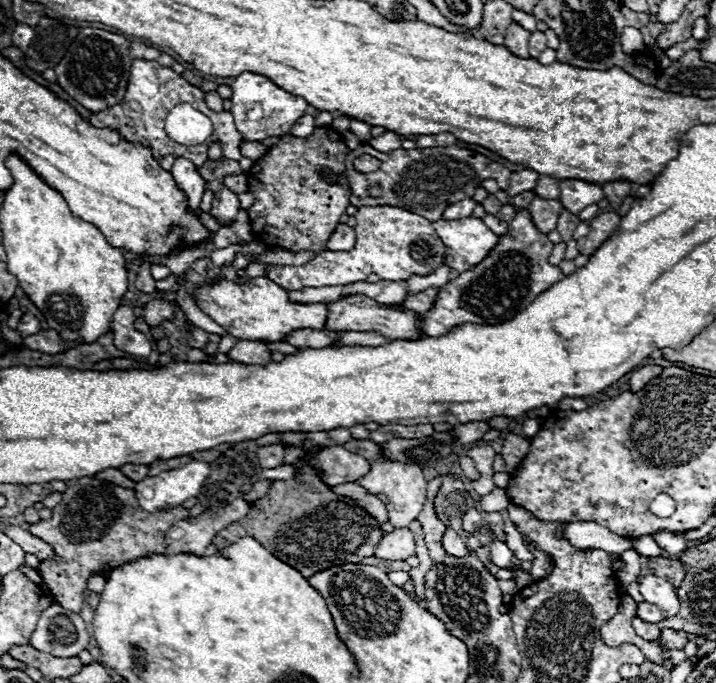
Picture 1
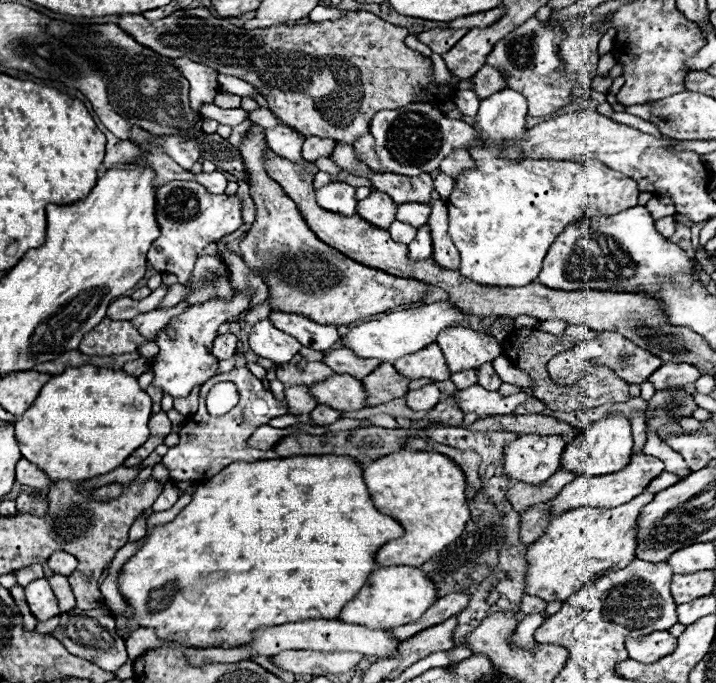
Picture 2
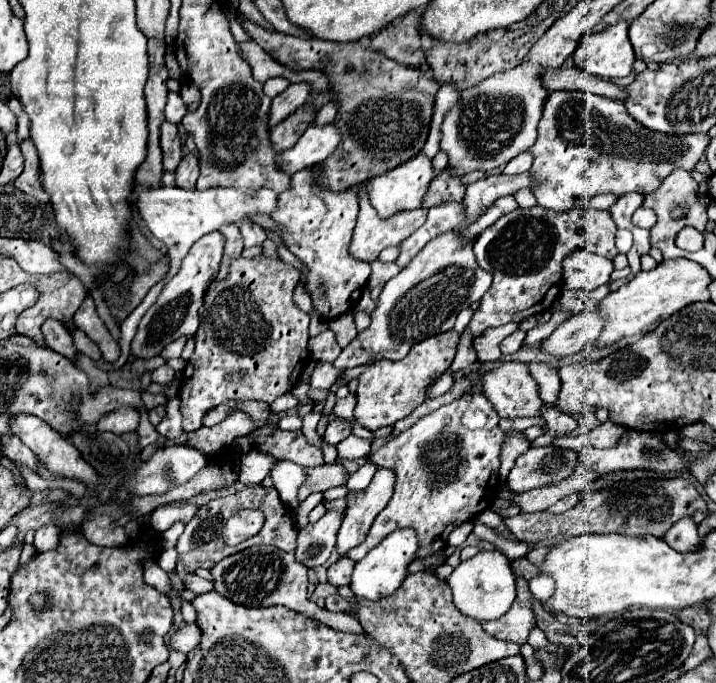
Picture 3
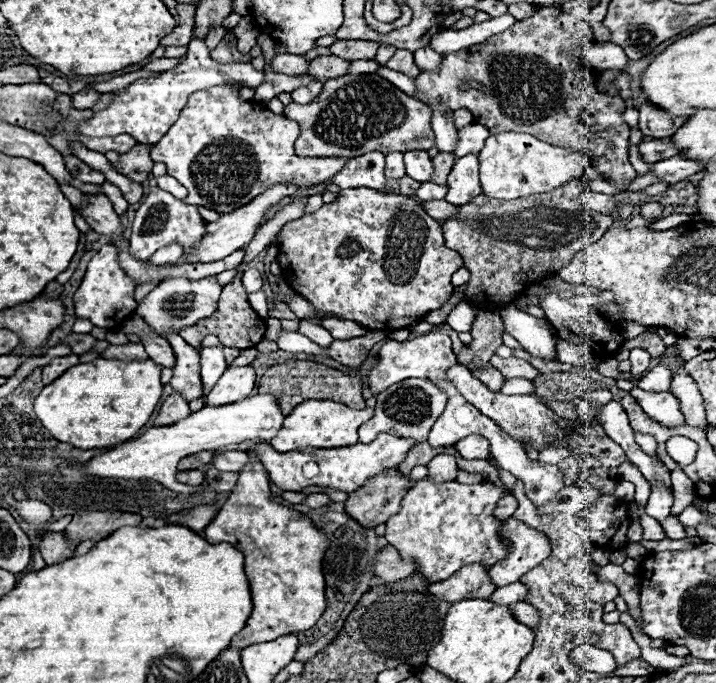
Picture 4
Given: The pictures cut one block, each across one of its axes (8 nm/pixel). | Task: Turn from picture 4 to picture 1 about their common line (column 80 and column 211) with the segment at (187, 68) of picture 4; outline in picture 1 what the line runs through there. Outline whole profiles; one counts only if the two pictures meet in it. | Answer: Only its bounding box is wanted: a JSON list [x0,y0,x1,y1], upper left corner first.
[166,104,214,146]

